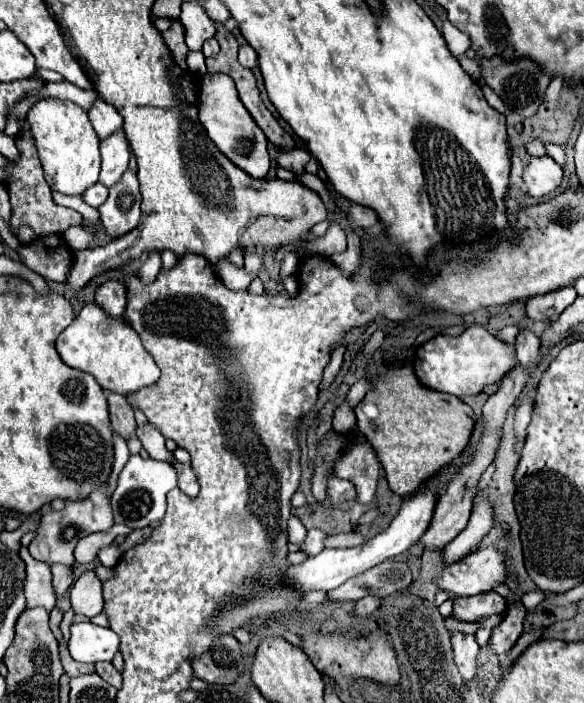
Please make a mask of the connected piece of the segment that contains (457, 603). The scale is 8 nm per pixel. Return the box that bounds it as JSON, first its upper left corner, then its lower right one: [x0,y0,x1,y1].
[454,592,506,622]

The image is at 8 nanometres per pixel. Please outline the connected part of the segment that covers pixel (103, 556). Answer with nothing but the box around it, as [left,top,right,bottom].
[98,544,120,568]

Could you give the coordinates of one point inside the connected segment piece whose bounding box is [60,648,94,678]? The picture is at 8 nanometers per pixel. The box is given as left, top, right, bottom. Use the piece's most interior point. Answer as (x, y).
(71, 667)

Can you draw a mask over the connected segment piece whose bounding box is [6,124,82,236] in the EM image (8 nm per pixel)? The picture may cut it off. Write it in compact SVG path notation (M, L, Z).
M26 124L24 128L20 130L18 138L16 138L16 144L18 144L18 150L20 150L20 160L14 162L14 168L6 168L6 174L8 174L8 192L10 192L10 202L12 202L12 232L16 234L18 228L22 224L30 226L36 236L46 236L46 234L64 234L66 228L70 226L76 226L76 224L82 224L82 216L76 212L76 210L70 210L70 208L64 208L64 206L58 206L54 200L52 200L52 190L50 186L46 184L44 180L44 172L42 172L42 164L38 160L38 152L34 148L34 138L30 136Z

